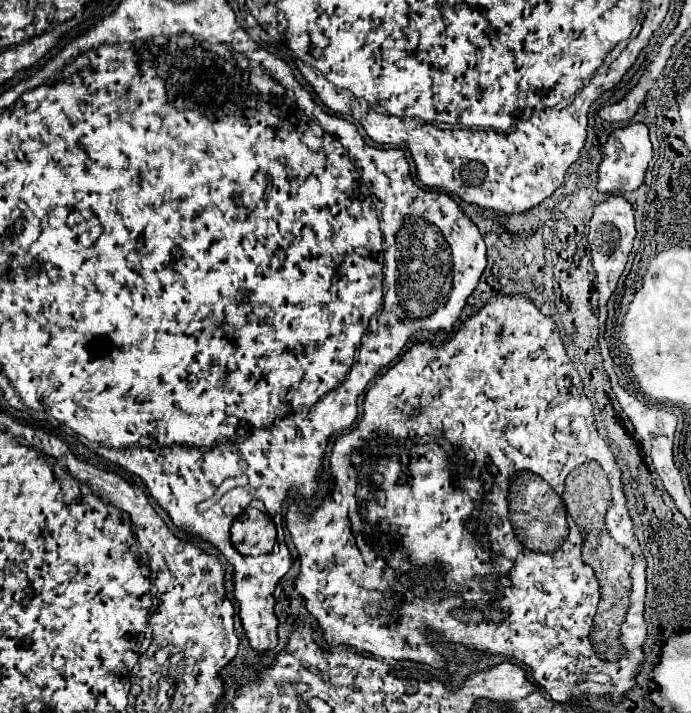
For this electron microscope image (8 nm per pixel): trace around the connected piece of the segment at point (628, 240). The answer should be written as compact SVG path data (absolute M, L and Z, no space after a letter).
M609 196L605 202L595 206L595 214L591 218L591 230L589 230L589 246L591 246L591 258L593 268L597 272L597 290L605 290L605 298L613 294L617 288L617 282L625 270L629 252L633 248L635 238L635 218L631 204L623 196Z

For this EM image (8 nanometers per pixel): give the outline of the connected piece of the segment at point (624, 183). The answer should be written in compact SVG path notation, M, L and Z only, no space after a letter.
M627 124L621 130L615 130L607 144L603 146L603 162L599 166L599 184L597 190L601 194L625 194L637 190L647 172L647 164L653 158L653 146L649 140L649 132L645 124Z

